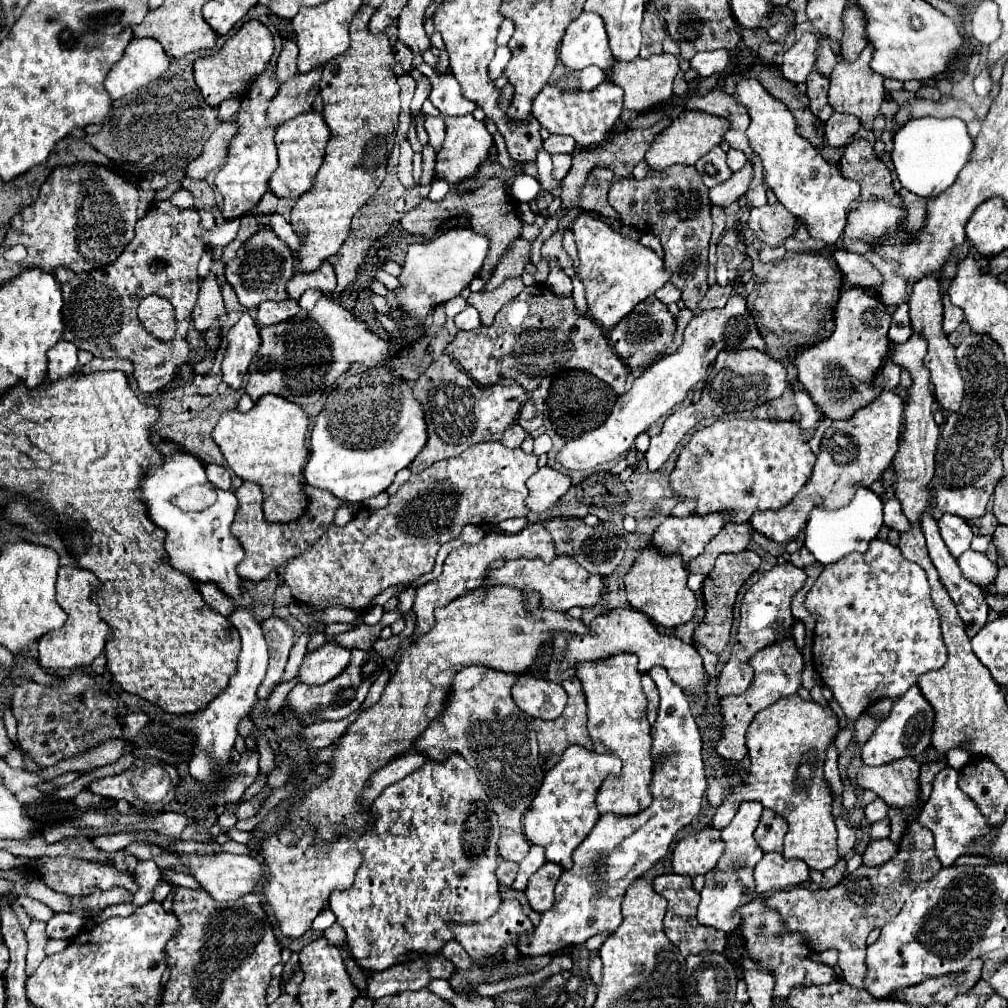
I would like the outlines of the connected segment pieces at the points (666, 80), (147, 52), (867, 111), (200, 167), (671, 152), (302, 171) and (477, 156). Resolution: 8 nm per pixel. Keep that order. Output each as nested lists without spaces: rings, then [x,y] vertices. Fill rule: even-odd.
[[[660,54],[660,56],[650,56],[648,60],[636,58],[632,62],[612,62],[610,68],[610,78],[624,90],[624,108],[634,110],[634,112],[644,112],[652,108],[658,102],[664,102],[672,96],[672,82],[674,76],[678,74],[678,58],[672,54]]]
[[[134,38],[122,60],[112,66],[106,76],[106,90],[112,100],[120,100],[134,90],[140,90],[148,82],[162,78],[168,72],[172,58],[164,54],[164,48],[152,38]]]
[[[866,46],[862,50],[862,54],[858,56],[856,62],[844,62],[842,56],[838,56],[838,64],[830,76],[830,92],[828,92],[828,102],[830,106],[836,110],[836,112],[842,112],[842,114],[854,114],[856,118],[860,118],[862,126],[866,130],[874,130],[872,124],[874,124],[874,118],[878,116],[880,112],[880,106],[886,98],[886,92],[884,92],[884,78],[880,74],[876,74],[872,68],[870,68],[870,58],[872,56],[872,46]]]
[[[222,122],[214,134],[204,142],[202,154],[190,162],[186,168],[186,176],[194,180],[204,180],[212,170],[224,164],[224,158],[228,154],[228,142],[236,134],[236,124],[234,122]]]
[[[688,110],[680,118],[676,118],[660,134],[660,138],[656,138],[656,142],[652,142],[652,146],[648,148],[648,154],[646,154],[646,162],[652,170],[664,170],[672,164],[688,164],[688,166],[696,164],[704,154],[708,154],[712,148],[716,148],[722,142],[724,132],[728,128],[730,128],[730,122],[726,118],[712,116],[706,112]]]
[[[314,110],[300,114],[276,128],[276,146],[280,164],[272,174],[268,186],[278,198],[298,198],[312,188],[312,180],[324,160],[324,148],[328,138],[330,138],[328,124],[324,122],[322,114]]]
[[[472,114],[464,116],[446,116],[446,138],[436,152],[436,166],[434,166],[434,178],[442,178],[448,184],[460,184],[468,178],[472,178],[478,170],[478,166],[488,158],[488,150],[492,148],[492,136],[486,132],[486,124],[478,122]]]

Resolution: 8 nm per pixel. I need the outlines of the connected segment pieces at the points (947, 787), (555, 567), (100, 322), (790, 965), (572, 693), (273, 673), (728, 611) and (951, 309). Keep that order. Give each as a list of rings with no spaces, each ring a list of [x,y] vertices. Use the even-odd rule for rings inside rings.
[[[950,766],[936,774],[932,794],[922,806],[918,820],[922,826],[928,826],[928,830],[934,834],[934,848],[942,866],[952,866],[960,856],[968,854],[968,850],[974,846],[972,842],[988,836],[990,832],[988,818],[982,816],[978,806],[958,788],[958,772]]]
[[[556,556],[552,564],[546,564],[540,560],[526,560],[526,558],[508,560],[504,568],[492,572],[488,578],[496,584],[506,584],[512,588],[536,590],[544,606],[560,610],[560,612],[566,612],[572,606],[582,606],[582,608],[594,606],[606,594],[606,584],[602,576],[588,574],[574,558],[564,558],[564,556]]]
[[[168,200],[158,202],[148,210],[148,214],[144,218],[138,220],[134,240],[126,246],[124,254],[120,254],[120,258],[112,266],[106,266],[104,270],[100,270],[100,272],[96,270],[92,274],[72,274],[70,270],[56,270],[54,276],[56,276],[58,284],[62,286],[62,294],[64,294],[64,302],[66,302],[66,306],[64,306],[64,322],[66,322],[64,340],[72,342],[80,350],[92,352],[94,356],[132,360],[134,378],[136,378],[138,388],[142,392],[162,390],[174,378],[176,368],[180,368],[188,362],[188,354],[190,354],[188,342],[186,342],[186,332],[192,322],[192,310],[196,306],[196,296],[198,296],[198,288],[200,288],[200,278],[196,274],[196,266],[198,266],[202,252],[206,250],[206,246],[200,242],[200,238],[196,238],[198,230],[202,230],[198,210],[194,210],[194,208],[180,210],[180,208],[172,206]],[[148,294],[158,294],[162,298],[168,298],[176,310],[178,330],[176,330],[176,338],[172,340],[172,344],[162,344],[162,342],[156,344],[156,340],[140,326],[140,320],[136,316],[136,306],[138,306],[138,300]]]
[[[766,894],[756,896],[746,906],[740,906],[738,914],[742,916],[740,932],[744,936],[744,948],[748,952],[748,958],[752,962],[766,966],[768,972],[776,978],[772,998],[786,1000],[790,996],[790,992],[798,986],[812,986],[812,984],[818,986],[818,984],[828,984],[828,982],[836,980],[836,974],[830,966],[826,966],[822,962],[814,962],[810,958],[808,940],[802,934],[786,930],[784,918],[776,910],[766,906],[766,898],[768,898]]]
[[[570,678],[570,680],[564,680],[562,682],[566,694],[568,694],[568,704],[566,704],[566,710],[562,712],[560,718],[556,720],[534,720],[534,730],[538,734],[538,744],[540,744],[540,766],[544,772],[548,772],[550,768],[554,768],[554,764],[562,758],[564,750],[572,744],[578,744],[578,746],[584,746],[588,750],[594,750],[594,744],[588,736],[588,730],[586,730],[586,698],[584,698],[584,692],[582,692],[582,684],[578,678]]]
[[[276,616],[262,622],[262,630],[264,630],[264,638],[268,642],[268,650],[270,650],[270,664],[268,664],[266,678],[262,680],[262,684],[258,688],[258,698],[266,700],[272,694],[274,686],[282,680],[284,664],[286,664],[288,652],[294,644],[294,632],[292,632],[292,626],[288,626],[284,620],[280,620]]]
[[[744,550],[738,554],[722,554],[716,560],[716,566],[712,570],[712,574],[706,576],[704,582],[704,602],[706,602],[706,616],[704,620],[698,624],[698,628],[694,630],[694,640],[704,644],[710,652],[720,654],[728,640],[730,640],[730,626],[732,626],[732,606],[736,600],[736,594],[740,590],[740,586],[748,580],[748,576],[752,572],[756,572],[760,566],[760,558],[756,552],[752,550]]]
[[[944,294],[944,332],[952,334],[962,322],[962,318],[964,318],[964,312],[958,306],[952,306],[952,302],[948,302],[948,296]]]

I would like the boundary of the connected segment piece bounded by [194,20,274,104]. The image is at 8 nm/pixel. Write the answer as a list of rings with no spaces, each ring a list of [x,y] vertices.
[[[248,20],[232,38],[228,38],[228,42],[216,54],[200,56],[194,62],[194,82],[202,90],[202,96],[208,104],[220,104],[222,100],[236,98],[244,94],[246,86],[250,86],[260,72],[266,70],[272,52],[274,42],[270,30],[258,20]]]

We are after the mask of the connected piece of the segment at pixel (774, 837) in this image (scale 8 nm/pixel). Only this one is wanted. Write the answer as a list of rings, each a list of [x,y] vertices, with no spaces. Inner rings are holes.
[[[764,810],[756,828],[756,842],[764,852],[782,852],[786,832],[788,824],[784,824],[784,818],[776,816],[772,810]]]

